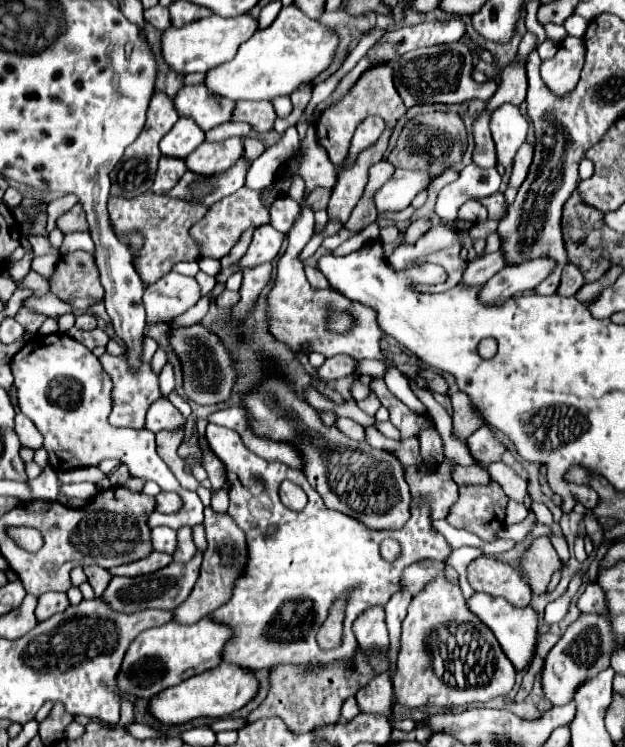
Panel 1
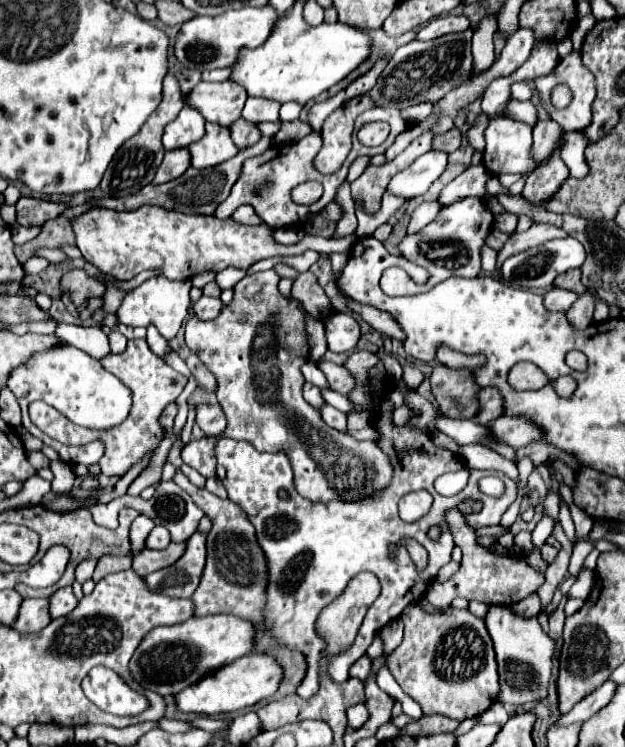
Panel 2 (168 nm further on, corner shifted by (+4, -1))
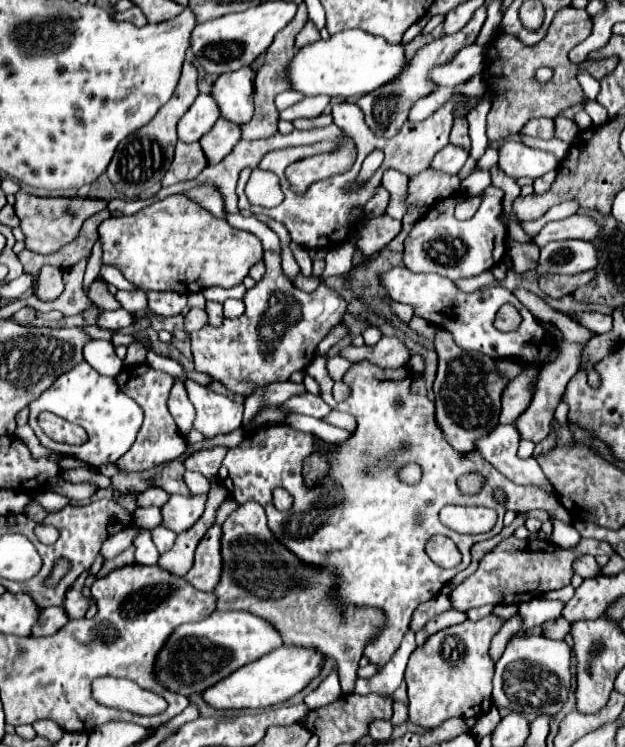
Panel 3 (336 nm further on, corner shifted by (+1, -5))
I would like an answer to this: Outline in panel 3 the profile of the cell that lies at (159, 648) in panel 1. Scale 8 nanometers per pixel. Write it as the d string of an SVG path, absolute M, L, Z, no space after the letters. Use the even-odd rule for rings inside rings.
M212 612L206 620L182 624L174 630L156 656L154 678L166 690L190 696L214 686L244 664L250 664L280 646L280 634L266 620L256 618L250 612Z

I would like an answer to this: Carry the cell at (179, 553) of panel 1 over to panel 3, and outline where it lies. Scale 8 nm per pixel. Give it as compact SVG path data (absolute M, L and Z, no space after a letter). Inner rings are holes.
M172 494L170 500L160 508L162 524L178 534L190 530L204 514L204 502L206 502L204 494L202 496Z

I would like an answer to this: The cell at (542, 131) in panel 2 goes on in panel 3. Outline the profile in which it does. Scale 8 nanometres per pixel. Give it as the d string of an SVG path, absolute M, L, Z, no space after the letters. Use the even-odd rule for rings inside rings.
M560 116L554 120L554 136L558 140L564 140L564 142L570 144L576 138L576 134L578 134L578 126L576 126L574 120L560 118Z

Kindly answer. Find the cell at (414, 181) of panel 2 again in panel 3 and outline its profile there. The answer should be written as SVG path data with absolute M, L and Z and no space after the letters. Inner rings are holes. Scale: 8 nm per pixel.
M448 144L444 150L440 150L436 154L436 158L432 158L430 170L446 172L446 174L456 174L464 166L466 158L468 158L468 154L460 146L450 146Z

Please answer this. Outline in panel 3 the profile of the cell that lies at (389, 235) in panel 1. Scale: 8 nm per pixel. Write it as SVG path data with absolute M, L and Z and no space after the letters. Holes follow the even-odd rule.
M388 214L380 218L372 218L364 222L364 226L360 228L362 238L358 240L358 246L366 256L374 256L382 248L386 248L400 234L400 230L402 230L402 222L390 218Z

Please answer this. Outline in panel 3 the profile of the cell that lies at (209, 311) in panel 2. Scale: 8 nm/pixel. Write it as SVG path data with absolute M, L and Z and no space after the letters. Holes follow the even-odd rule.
M192 308L186 316L184 316L184 326L186 326L186 332L194 332L194 330L200 330L208 324L208 314L204 308Z

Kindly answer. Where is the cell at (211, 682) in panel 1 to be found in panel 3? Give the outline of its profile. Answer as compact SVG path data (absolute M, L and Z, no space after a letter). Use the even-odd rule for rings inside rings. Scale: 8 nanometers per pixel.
M280 646L270 654L266 654L264 658L258 658L256 662L242 666L240 670L236 670L236 674L230 674L228 678L224 678L224 682L218 682L216 686L210 686L208 690L204 690L202 698L208 706L216 710L274 706L298 694L314 676L318 676L320 668L322 668L322 654L316 652L314 648Z

